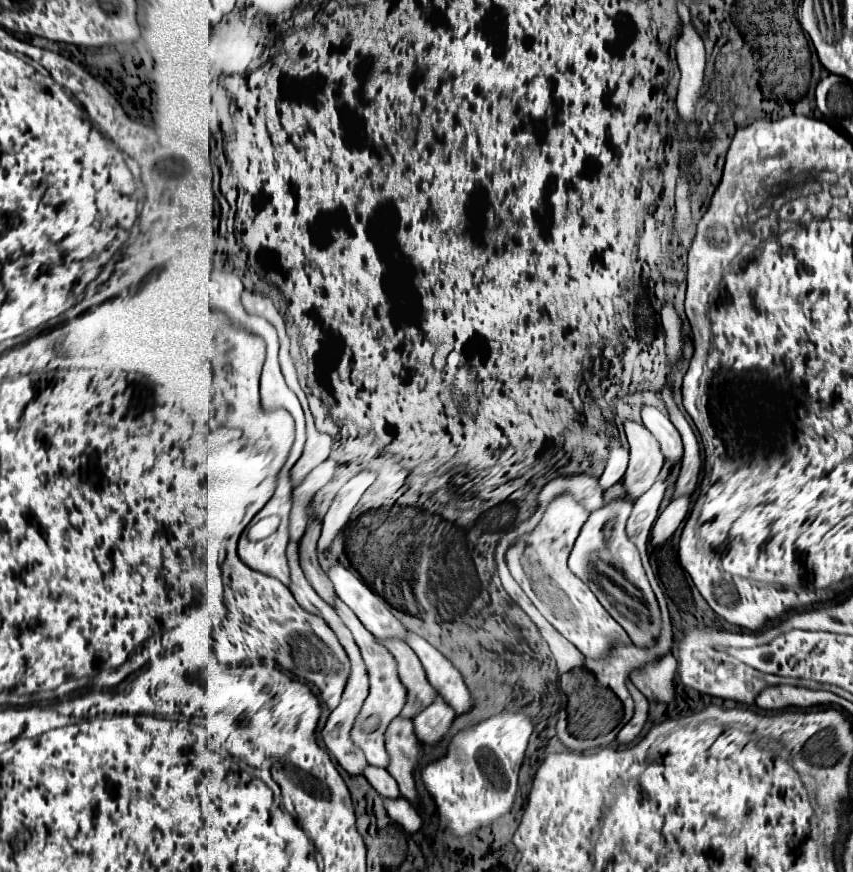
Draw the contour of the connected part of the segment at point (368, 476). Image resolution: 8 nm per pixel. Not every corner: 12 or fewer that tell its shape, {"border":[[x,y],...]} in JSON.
{"border":[[365,468],[335,494],[319,536],[327,550],[347,526],[351,510],[373,484],[375,472]]}

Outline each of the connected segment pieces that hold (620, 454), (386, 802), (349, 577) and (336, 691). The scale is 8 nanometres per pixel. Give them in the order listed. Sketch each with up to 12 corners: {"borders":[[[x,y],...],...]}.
{"borders":[[[609,434],[609,458],[601,488],[615,486],[627,470],[627,448]],[[383,798],[387,816],[405,832],[421,828],[421,816],[405,798]],[[339,564],[325,574],[337,598],[373,636],[403,640],[405,626],[359,576]],[[245,566],[221,574],[219,662],[273,660],[339,704],[349,660],[283,582]]]}

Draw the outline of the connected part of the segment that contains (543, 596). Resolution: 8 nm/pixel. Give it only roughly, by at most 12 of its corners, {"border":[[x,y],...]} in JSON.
{"border":[[569,492],[507,548],[515,582],[587,658],[631,642],[567,568],[587,510]]}

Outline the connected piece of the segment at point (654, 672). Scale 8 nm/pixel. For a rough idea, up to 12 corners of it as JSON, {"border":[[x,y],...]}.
{"border":[[673,654],[631,672],[631,682],[653,702],[671,702]]}

